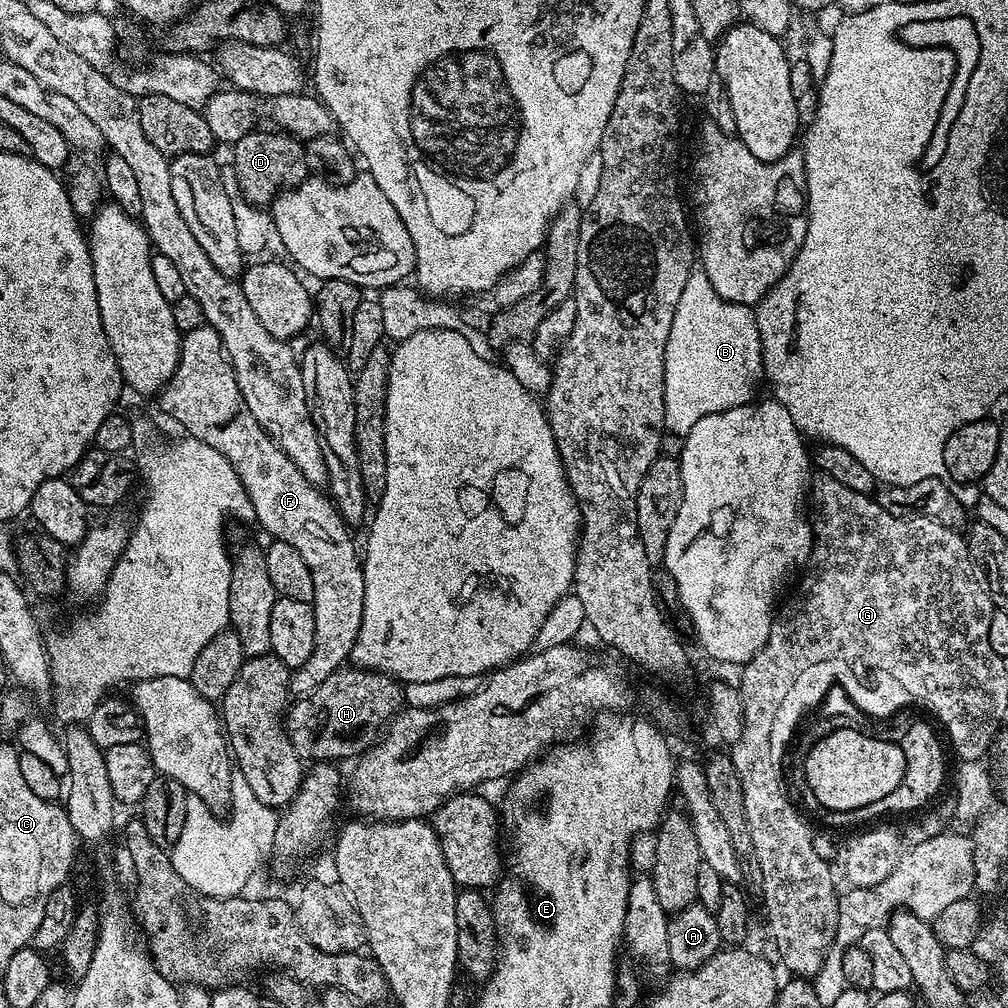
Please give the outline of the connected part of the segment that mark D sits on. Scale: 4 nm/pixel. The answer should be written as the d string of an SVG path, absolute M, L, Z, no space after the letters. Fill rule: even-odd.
M263 130L248 132L231 149L232 161L230 161L230 167L235 172L235 187L240 187L241 194L249 200L248 204L252 206L271 205L278 195L278 190L291 190L301 180L307 180L310 176L310 169L306 162L306 154L304 153L304 144L286 132L279 130L268 131L272 132L263 132Z

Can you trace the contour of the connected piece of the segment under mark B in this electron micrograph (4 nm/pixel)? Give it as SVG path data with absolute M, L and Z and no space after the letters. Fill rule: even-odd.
M696 266L693 267L690 278L686 278L686 286L682 289L682 298L678 298L678 306L674 310L674 323L670 326L670 338L666 338L666 350L664 351L664 427L667 431L674 434L687 436L690 430L694 430L694 422L698 422L698 418L706 418L706 414L714 414L715 412L724 412L727 408L734 406L742 406L743 404L753 403L754 397L757 395L756 387L762 384L764 380L764 351L762 350L762 342L758 334L758 322L756 321L755 311L749 305L735 304L734 302L726 302L718 294L718 290L714 290L713 283L704 273L704 269Z

